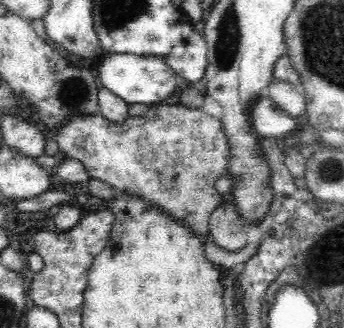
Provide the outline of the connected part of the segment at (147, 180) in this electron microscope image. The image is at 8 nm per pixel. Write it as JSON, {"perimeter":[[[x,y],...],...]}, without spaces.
{"perimeter":[[[153,104],[140,116],[129,116],[123,125],[111,123],[102,112],[88,118],[68,119],[68,122],[62,130],[54,134],[44,132],[46,137],[56,138],[62,157],[81,161],[90,178],[104,181],[120,194],[142,199],[168,219],[191,231],[201,239],[202,245],[206,243],[206,239],[210,239],[210,214],[225,198],[216,191],[214,183],[226,173],[229,160],[228,144],[220,120],[202,108],[187,108],[182,104]]]}

